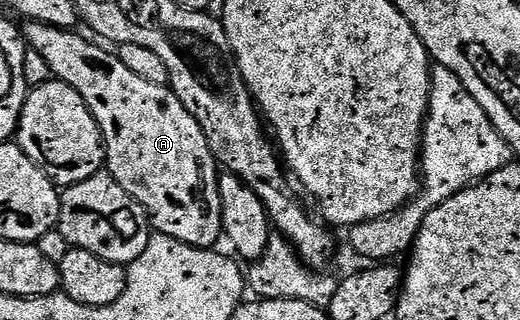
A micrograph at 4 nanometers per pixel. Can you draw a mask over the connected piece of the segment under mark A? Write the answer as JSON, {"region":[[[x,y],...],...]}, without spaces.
{"region":[[[29,20],[21,26],[21,31],[29,48],[48,59],[51,74],[73,87],[84,99],[102,130],[102,139],[106,146],[105,168],[114,176],[116,183],[120,183],[120,187],[128,191],[128,195],[132,195],[144,206],[153,228],[161,236],[171,237],[194,249],[214,249],[217,241],[222,241],[224,237],[222,199],[218,186],[220,166],[214,160],[214,153],[200,123],[196,123],[184,103],[180,103],[173,88],[140,79],[136,71],[128,71],[117,52],[109,53],[108,50],[85,41],[78,31],[57,29]]]}

